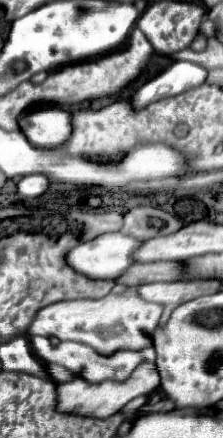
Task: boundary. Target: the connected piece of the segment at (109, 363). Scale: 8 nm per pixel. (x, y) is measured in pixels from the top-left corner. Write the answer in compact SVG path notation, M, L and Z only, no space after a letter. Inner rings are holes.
M30 336L30 344L34 354L44 362L44 364L60 364L68 368L70 372L76 372L88 382L104 382L104 380L126 380L128 374L134 370L134 364L140 364L142 360L154 362L154 348L144 348L144 350L118 350L112 356L102 356L94 352L94 348L80 344L80 342L60 342L58 346L52 346L48 338L44 336Z

